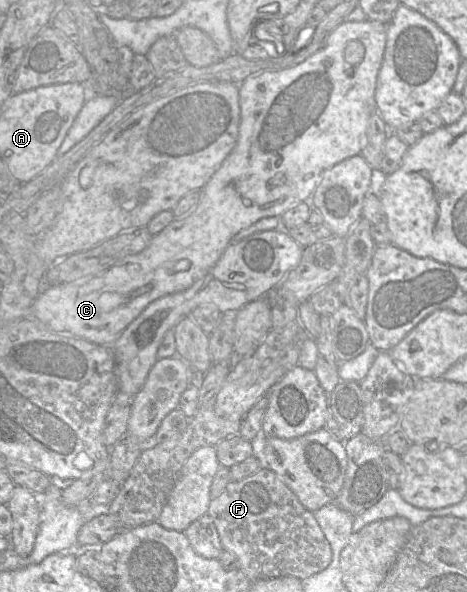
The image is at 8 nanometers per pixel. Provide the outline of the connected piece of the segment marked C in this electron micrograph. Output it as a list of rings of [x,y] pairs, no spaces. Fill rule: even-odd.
[[[372,20],[361,22],[345,21],[330,33],[321,50],[311,55],[302,63],[280,71],[266,71],[257,75],[252,75],[239,84],[240,125],[236,145],[223,161],[220,168],[201,189],[201,198],[196,209],[184,218],[175,218],[161,232],[153,235],[150,244],[142,252],[123,259],[105,272],[74,282],[44,286],[34,301],[29,316],[38,320],[54,332],[69,334],[97,345],[112,346],[119,335],[150,303],[163,296],[186,290],[196,281],[201,279],[218,262],[226,248],[231,244],[232,238],[237,233],[253,225],[260,219],[266,217],[280,217],[291,207],[304,202],[316,189],[322,174],[326,170],[347,158],[361,155],[369,119],[372,113],[377,110],[375,89],[378,73],[384,59],[386,42],[387,25]],[[350,41],[358,41],[365,48],[363,61],[355,66],[349,64],[344,58],[345,47]]]

